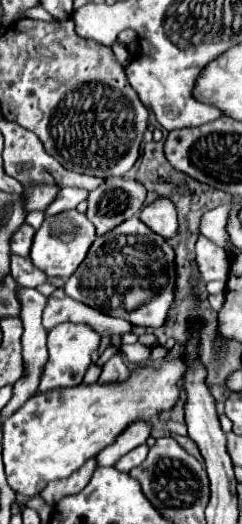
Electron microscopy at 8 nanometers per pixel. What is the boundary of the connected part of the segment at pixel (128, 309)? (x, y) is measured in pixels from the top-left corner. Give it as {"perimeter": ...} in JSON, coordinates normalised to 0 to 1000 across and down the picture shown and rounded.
{"perimeter":[[[541,414],[459,445],[393,456],[360,498],[326,506],[260,552],[293,571],[393,586],[442,601],[508,605],[550,620],[649,628],[682,616],[715,582],[723,536],[731,510],[715,471],[674,452],[632,445],[574,414]]]}

